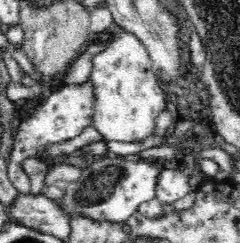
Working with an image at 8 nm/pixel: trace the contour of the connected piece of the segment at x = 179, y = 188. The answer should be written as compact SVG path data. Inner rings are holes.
M180 165L177 168L167 168L159 176L156 197L162 204L172 204L185 197L191 191L189 186L190 171Z

